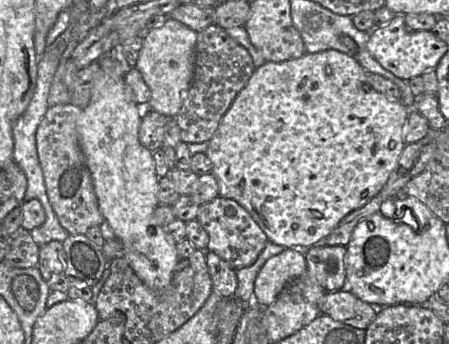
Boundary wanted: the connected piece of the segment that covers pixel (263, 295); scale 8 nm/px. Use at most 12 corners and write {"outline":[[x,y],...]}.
{"outline":[[287,248],[269,258],[254,283],[254,302],[271,305],[306,273],[305,255]]}

